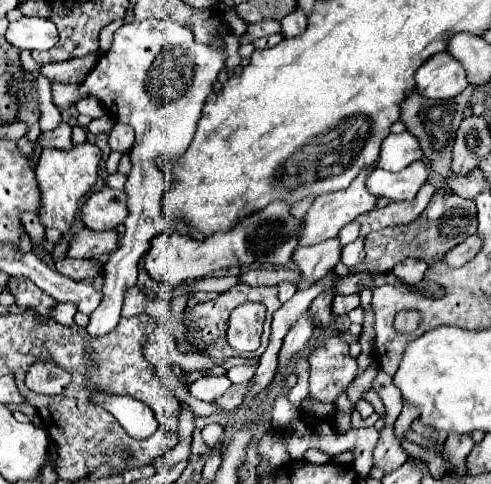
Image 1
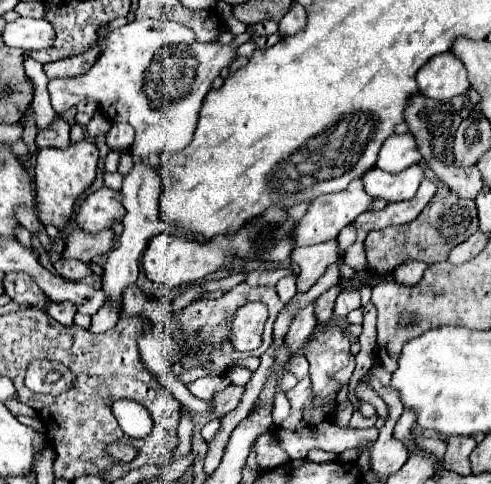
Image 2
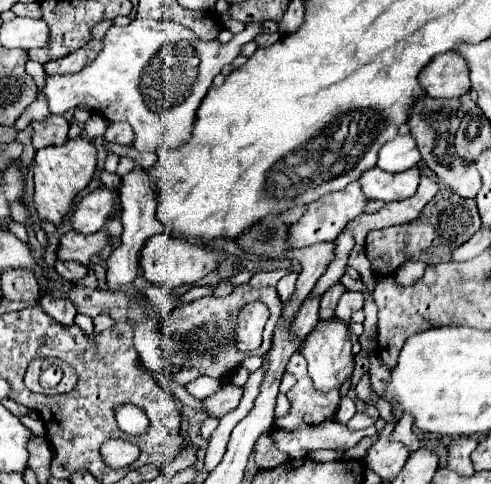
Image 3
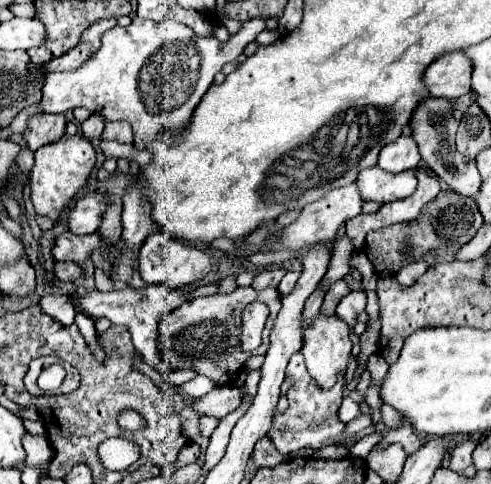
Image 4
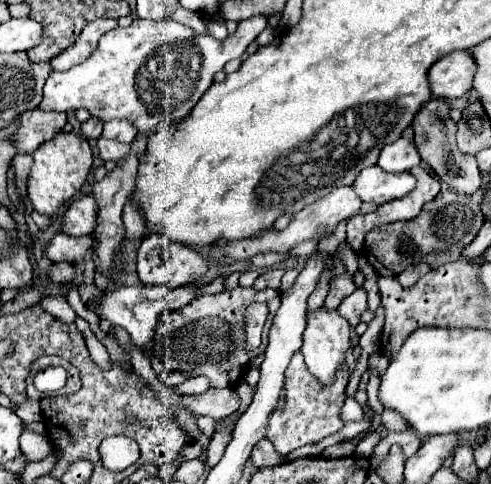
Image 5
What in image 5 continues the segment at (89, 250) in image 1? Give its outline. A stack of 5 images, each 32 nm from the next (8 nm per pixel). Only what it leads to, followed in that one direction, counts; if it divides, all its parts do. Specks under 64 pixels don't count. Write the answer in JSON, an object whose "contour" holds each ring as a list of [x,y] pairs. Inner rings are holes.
{"contour":[[[56,234],[46,250],[48,258],[52,262],[80,262],[88,250],[94,248],[94,236],[68,236],[68,234]]]}

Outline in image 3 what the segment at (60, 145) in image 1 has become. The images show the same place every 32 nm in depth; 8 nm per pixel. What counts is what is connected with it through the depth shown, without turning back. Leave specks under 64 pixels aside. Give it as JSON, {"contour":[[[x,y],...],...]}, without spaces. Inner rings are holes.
{"contour":[[[52,114],[44,124],[32,122],[34,124],[34,136],[32,144],[36,150],[44,146],[60,146],[68,140],[68,122],[62,116]]]}

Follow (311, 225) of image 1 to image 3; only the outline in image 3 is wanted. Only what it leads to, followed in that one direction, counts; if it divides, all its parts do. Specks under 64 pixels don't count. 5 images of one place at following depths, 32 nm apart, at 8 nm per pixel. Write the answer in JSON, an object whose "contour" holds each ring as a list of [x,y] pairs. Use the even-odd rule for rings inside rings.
{"contour":[[[354,180],[352,184],[348,184],[340,192],[324,194],[320,200],[316,200],[316,202],[312,202],[312,204],[306,206],[306,212],[298,220],[298,224],[290,226],[290,234],[288,234],[290,248],[302,248],[302,246],[318,244],[318,240],[320,242],[336,240],[336,236],[346,228],[346,224],[350,220],[354,220],[358,214],[364,212],[366,204],[368,204],[368,198],[364,198],[364,192],[360,192],[360,182],[358,180]]]}

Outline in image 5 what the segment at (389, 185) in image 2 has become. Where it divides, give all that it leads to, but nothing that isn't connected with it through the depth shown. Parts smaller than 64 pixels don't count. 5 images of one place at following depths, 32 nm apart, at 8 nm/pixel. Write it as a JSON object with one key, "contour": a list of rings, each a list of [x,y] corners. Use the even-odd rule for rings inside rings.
{"contour":[[[370,166],[364,168],[360,176],[356,176],[352,186],[362,202],[384,204],[410,194],[416,186],[416,178],[410,172],[390,174],[384,172],[380,166]]]}

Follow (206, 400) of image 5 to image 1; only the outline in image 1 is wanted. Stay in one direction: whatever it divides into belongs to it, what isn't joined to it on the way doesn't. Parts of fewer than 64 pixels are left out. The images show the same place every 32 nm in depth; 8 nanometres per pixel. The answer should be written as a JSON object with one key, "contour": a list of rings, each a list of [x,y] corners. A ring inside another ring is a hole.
{"contour":[[[244,382],[244,384],[234,384],[230,386],[230,390],[216,400],[216,404],[222,408],[222,410],[234,410],[242,404],[242,398],[250,392],[250,382]]]}

